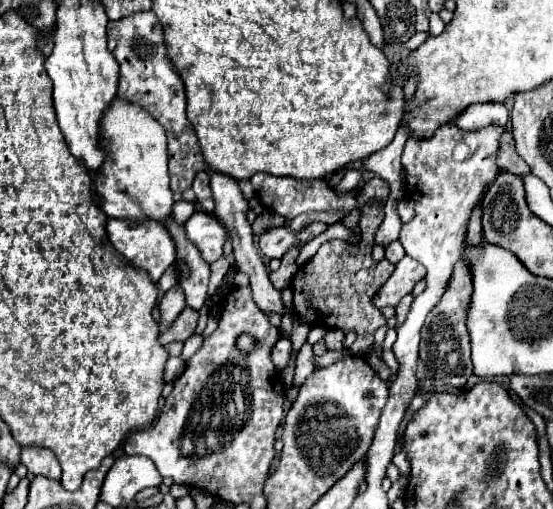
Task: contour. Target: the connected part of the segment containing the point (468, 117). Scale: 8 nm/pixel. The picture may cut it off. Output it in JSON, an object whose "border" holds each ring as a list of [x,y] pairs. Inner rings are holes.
{"border":[[[472,104],[454,120],[454,124],[462,130],[480,130],[490,124],[506,128],[508,108],[504,104]]]}

